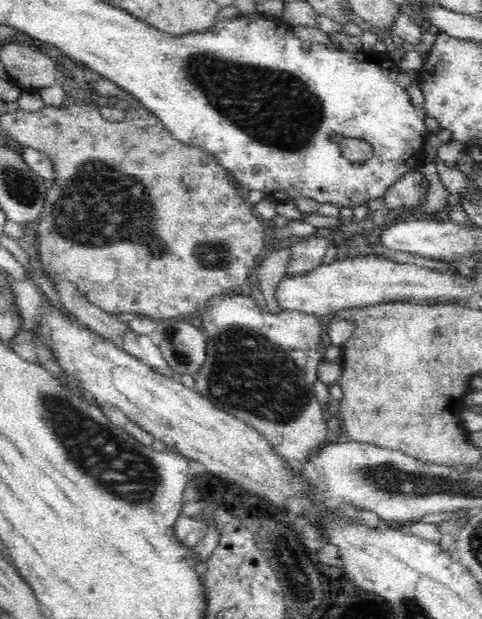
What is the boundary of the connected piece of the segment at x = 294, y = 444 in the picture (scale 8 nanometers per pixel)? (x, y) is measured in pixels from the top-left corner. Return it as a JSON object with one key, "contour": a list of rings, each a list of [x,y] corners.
{"contour":[[[238,290],[225,296],[217,296],[209,299],[207,305],[199,312],[201,317],[201,332],[205,333],[207,338],[206,360],[199,372],[193,376],[195,386],[193,387],[201,396],[208,398],[219,410],[229,413],[231,416],[237,417],[245,421],[255,431],[261,433],[267,443],[273,447],[273,451],[277,451],[279,456],[288,462],[303,463],[308,460],[311,450],[316,450],[323,446],[325,436],[327,436],[327,423],[323,419],[323,408],[315,397],[315,382],[318,379],[318,368],[320,363],[325,360],[324,354],[321,354],[321,346],[323,337],[325,336],[325,328],[321,324],[321,317],[318,315],[307,314],[299,311],[289,311],[281,309],[277,314],[270,311],[263,311],[261,306],[255,301],[254,297],[244,296]]]}

